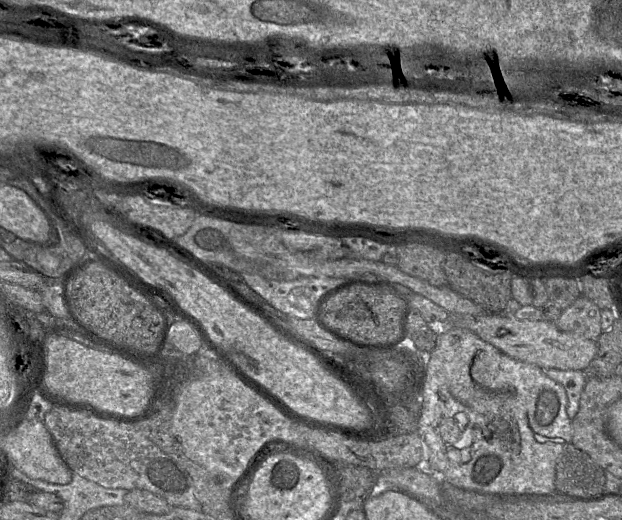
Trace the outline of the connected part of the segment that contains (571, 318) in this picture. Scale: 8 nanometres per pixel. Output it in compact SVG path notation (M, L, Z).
M580 295L573 304L561 311L555 324L562 331L574 332L597 341L602 333L600 313L595 303Z

